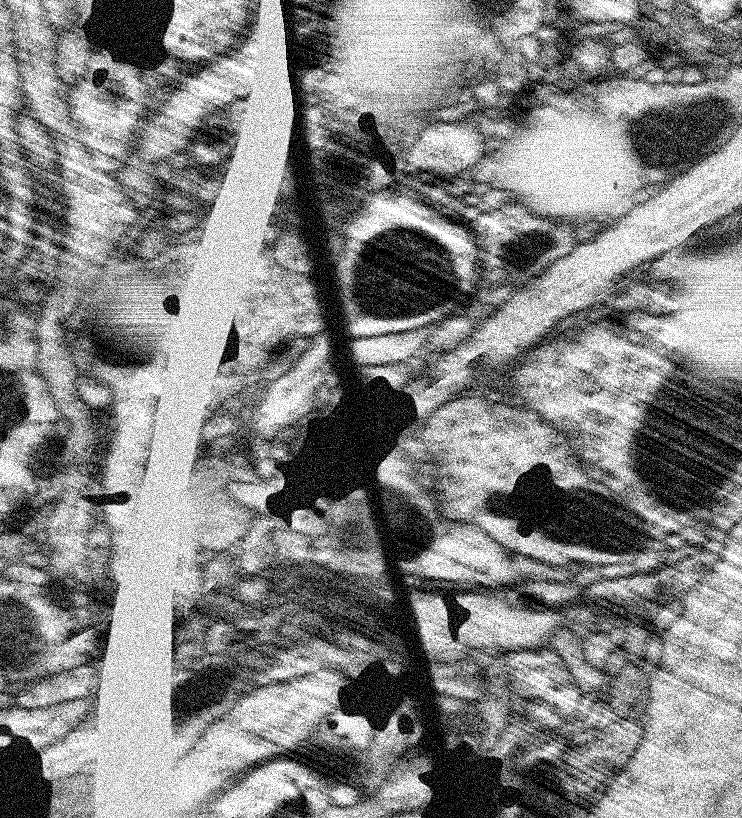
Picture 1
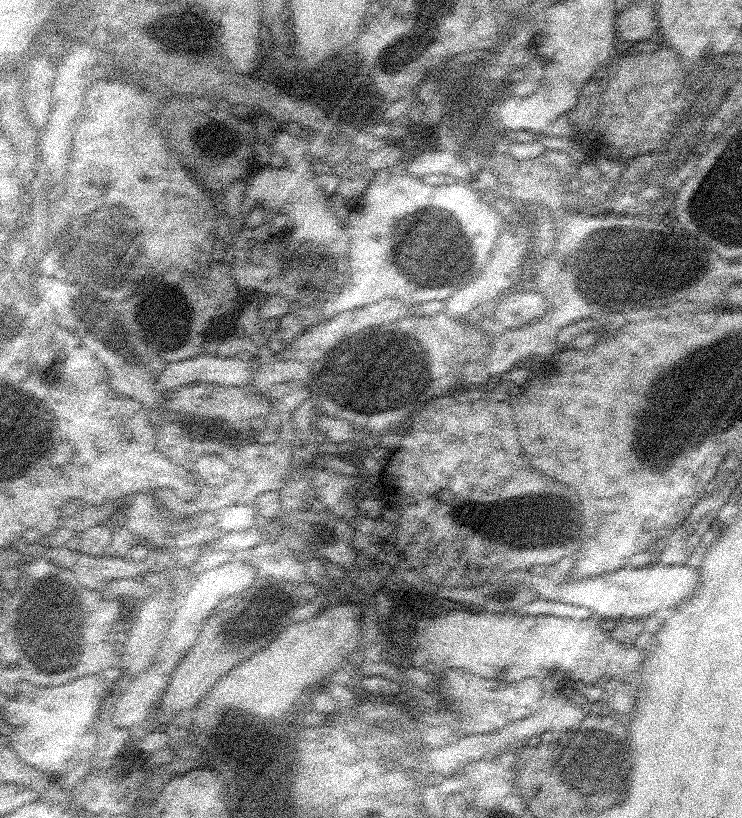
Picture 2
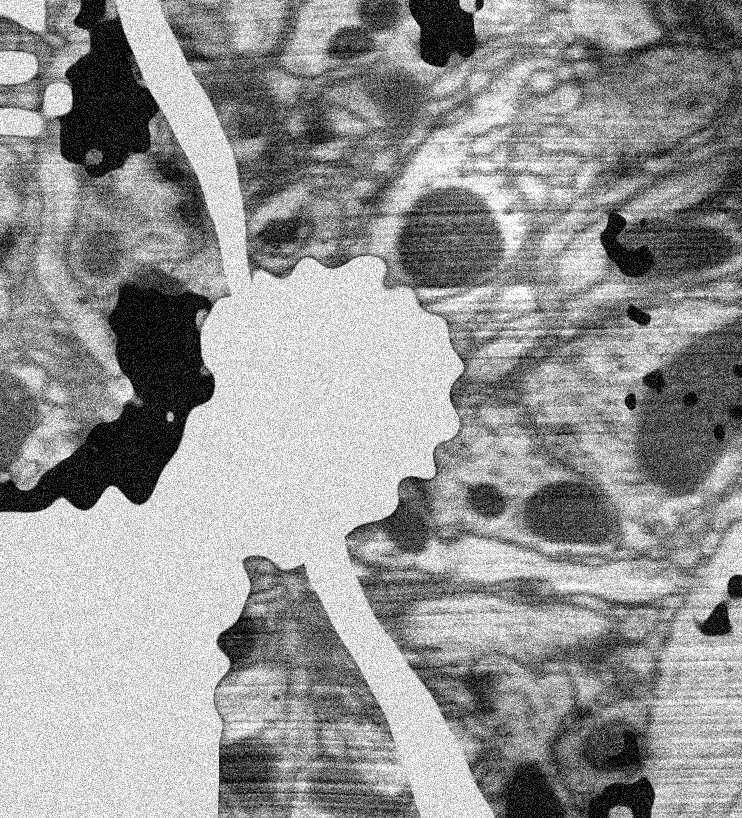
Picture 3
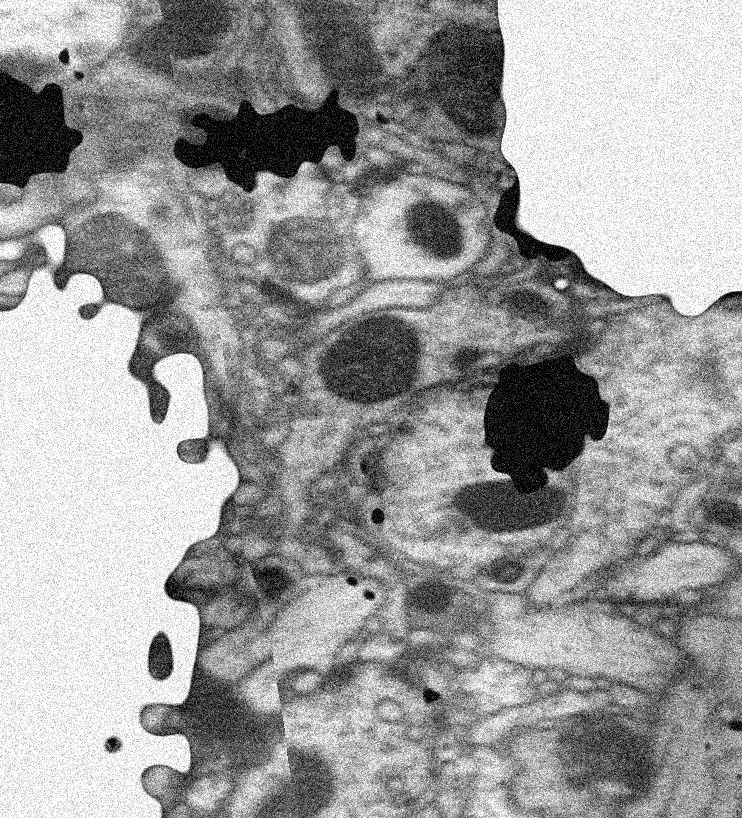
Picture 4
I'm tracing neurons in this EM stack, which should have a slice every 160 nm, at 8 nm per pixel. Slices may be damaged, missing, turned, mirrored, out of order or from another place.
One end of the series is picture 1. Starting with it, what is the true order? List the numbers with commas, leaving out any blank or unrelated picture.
1, 3, 2, 4

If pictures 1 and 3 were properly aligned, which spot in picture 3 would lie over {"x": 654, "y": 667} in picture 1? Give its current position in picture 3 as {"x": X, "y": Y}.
{"x": 647, "y": 661}

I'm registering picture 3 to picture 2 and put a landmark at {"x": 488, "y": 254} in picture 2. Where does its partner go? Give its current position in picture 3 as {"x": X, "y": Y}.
{"x": 513, "y": 243}

